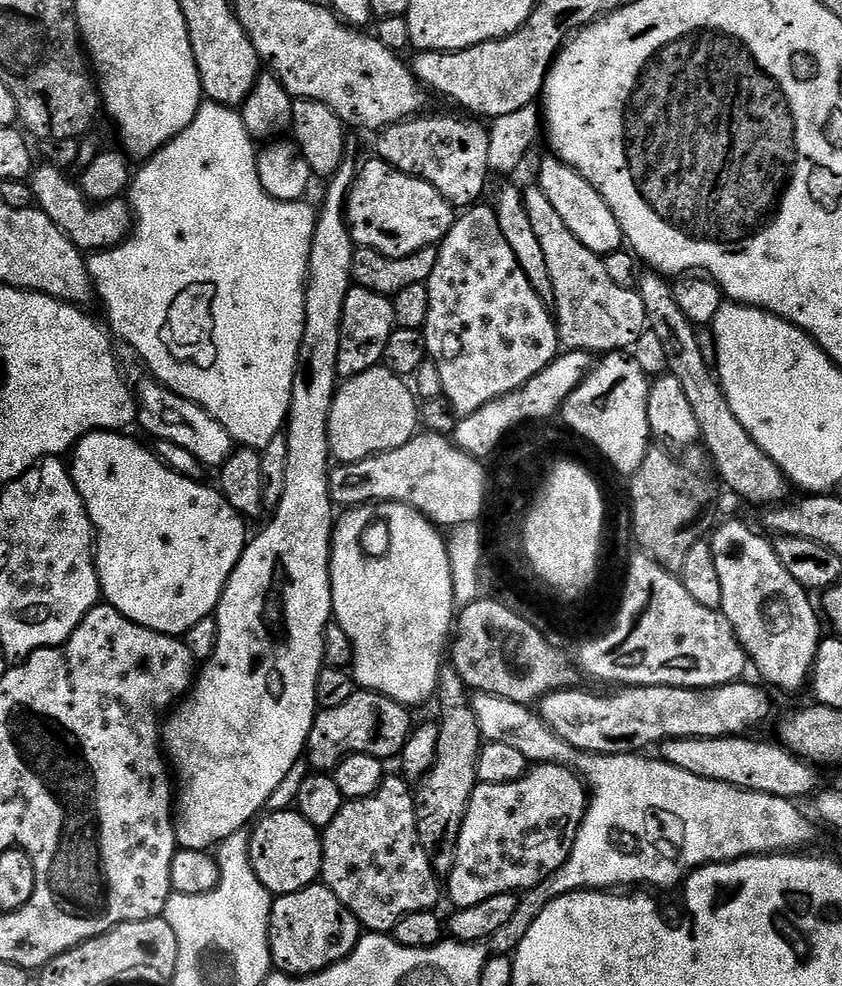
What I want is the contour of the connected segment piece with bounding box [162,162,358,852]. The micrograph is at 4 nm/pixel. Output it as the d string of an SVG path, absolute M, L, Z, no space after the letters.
M345 162L327 181L328 193L324 196L324 205L319 205L318 208L316 233L312 239L312 249L308 259L308 284L304 288L304 293L306 294L306 326L304 327L302 346L298 350L298 362L296 363L294 386L292 387L292 401L290 402L290 410L288 411L286 421L286 435L288 437L288 449L290 450L290 459L286 462L286 490L282 490L280 507L275 509L273 515L276 517L269 522L268 529L265 532L260 532L253 540L251 537L247 541L244 553L240 555L240 560L236 563L236 569L228 579L228 585L224 588L224 593L220 595L220 605L216 607L214 613L218 622L216 653L201 667L204 668L201 672L199 669L186 699L167 717L166 723L162 728L162 748L170 761L174 780L178 785L178 795L174 800L174 823L176 826L176 842L180 848L189 848L199 852L212 850L219 846L223 840L230 838L230 834L247 829L265 811L264 803L279 790L280 783L291 774L292 767L296 764L296 759L299 756L301 759L305 755L308 747L308 735L318 711L316 699L314 698L314 682L318 682L318 674L321 668L325 667L324 628L333 619L332 569L330 565L332 563L332 534L334 531L334 515L332 516L332 511L334 511L334 505L332 495L328 489L328 477L330 475L330 463L328 464L328 460L330 461L328 423L330 422L330 410L332 409L332 403L336 397L336 389L338 387L336 367L338 366L338 341L342 338L342 314L346 306L346 294L354 286L352 283L352 259L357 247L352 242L352 235L348 233L346 205L348 203L348 191L352 189L352 183L356 181L357 171L358 168L355 163L352 165L352 162Z

